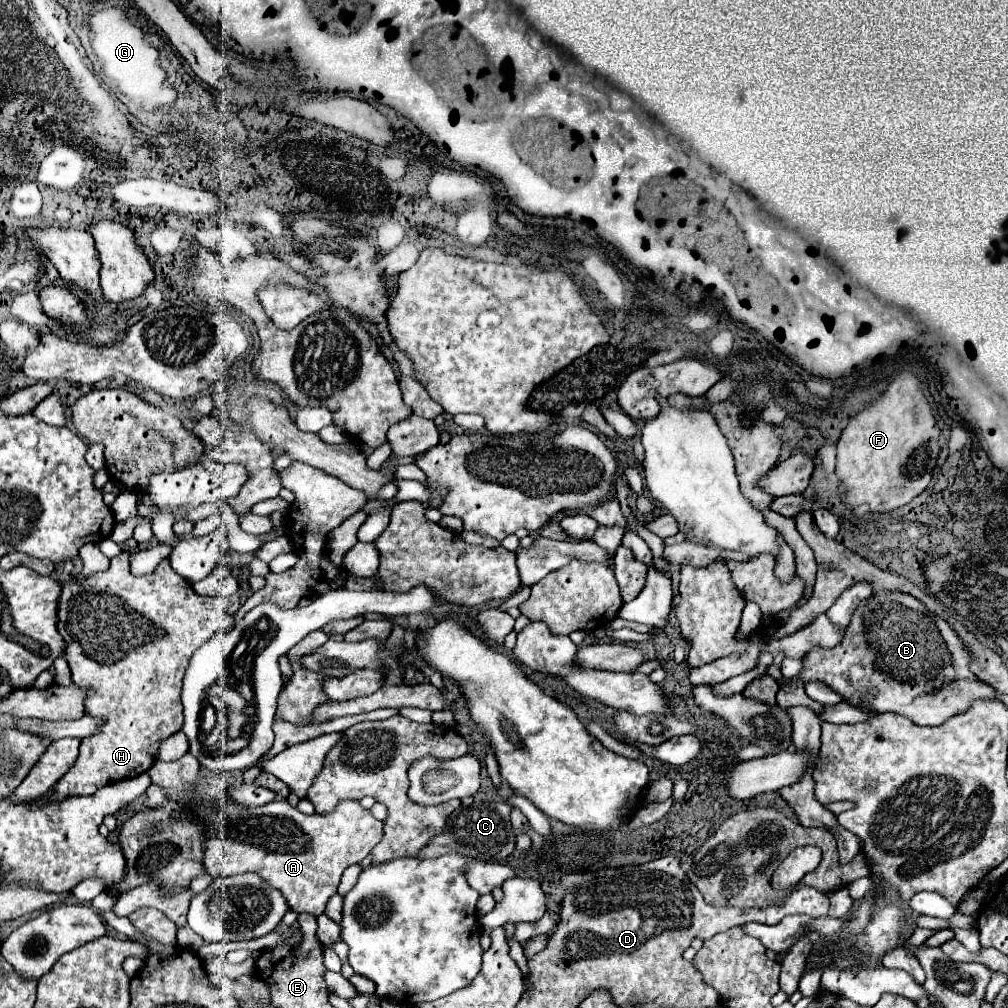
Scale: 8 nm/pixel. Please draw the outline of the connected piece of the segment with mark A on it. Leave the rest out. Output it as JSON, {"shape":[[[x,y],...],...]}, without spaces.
{"shape":[[[222,799],[220,807],[218,805],[192,805],[192,809],[198,811],[200,819],[204,819],[204,825],[208,829],[204,867],[208,873],[212,873],[214,879],[256,873],[270,887],[282,891],[292,911],[310,913],[314,917],[324,913],[328,899],[338,889],[342,871],[348,865],[360,863],[374,849],[374,845],[378,845],[382,839],[382,821],[374,819],[370,811],[360,807],[358,801],[338,803],[336,811],[328,815],[318,815],[318,813],[304,815],[296,807],[290,807],[288,801],[272,801],[266,807],[244,811],[240,807],[232,807],[228,799]]]}

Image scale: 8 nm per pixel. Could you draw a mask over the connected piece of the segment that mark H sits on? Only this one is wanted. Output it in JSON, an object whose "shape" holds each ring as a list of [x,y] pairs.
{"shape":[[[128,551],[114,557],[106,571],[92,573],[86,579],[72,577],[68,583],[62,583],[56,629],[66,643],[64,657],[72,671],[74,685],[92,689],[86,699],[86,713],[98,717],[102,725],[98,733],[82,739],[76,765],[54,787],[56,799],[64,799],[64,795],[94,795],[98,789],[136,777],[154,765],[160,743],[182,729],[182,679],[194,651],[212,633],[214,607],[216,601],[198,595],[192,585],[170,567],[168,559],[162,561],[154,573],[134,577],[128,569]]]}

